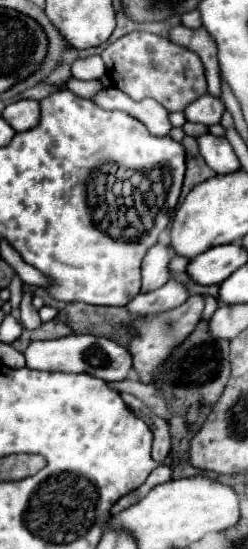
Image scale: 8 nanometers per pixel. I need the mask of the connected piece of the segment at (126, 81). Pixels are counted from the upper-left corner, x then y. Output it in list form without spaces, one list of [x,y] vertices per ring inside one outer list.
[[[130,32],[118,38],[102,52],[102,60],[112,86],[122,88],[122,92],[130,94],[134,100],[154,98],[168,112],[182,112],[188,104],[206,94],[206,78],[202,76],[198,56],[150,32]]]

